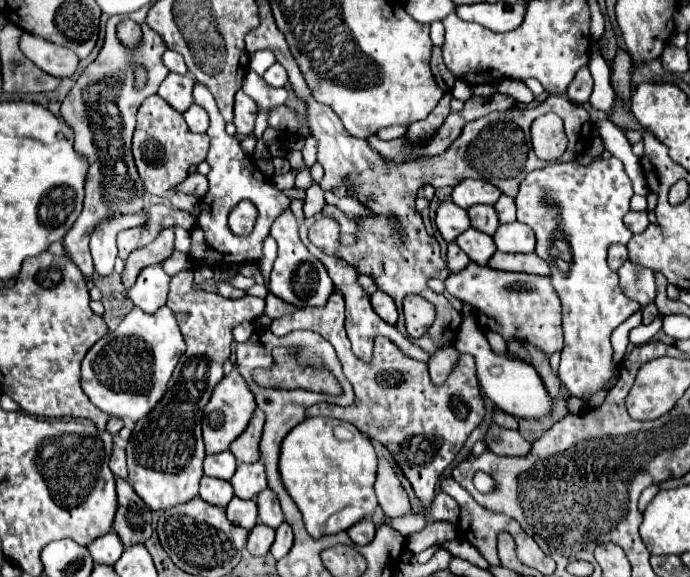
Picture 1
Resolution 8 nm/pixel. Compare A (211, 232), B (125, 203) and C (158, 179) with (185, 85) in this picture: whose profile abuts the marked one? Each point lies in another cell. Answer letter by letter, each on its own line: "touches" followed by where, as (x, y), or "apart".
A: touches (192, 91)
B: touches (161, 82)
C: touches (169, 104)

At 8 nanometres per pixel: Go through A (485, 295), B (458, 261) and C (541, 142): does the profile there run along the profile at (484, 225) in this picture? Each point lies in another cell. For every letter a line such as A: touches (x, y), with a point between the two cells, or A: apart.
A: apart
B: apart
C: apart

